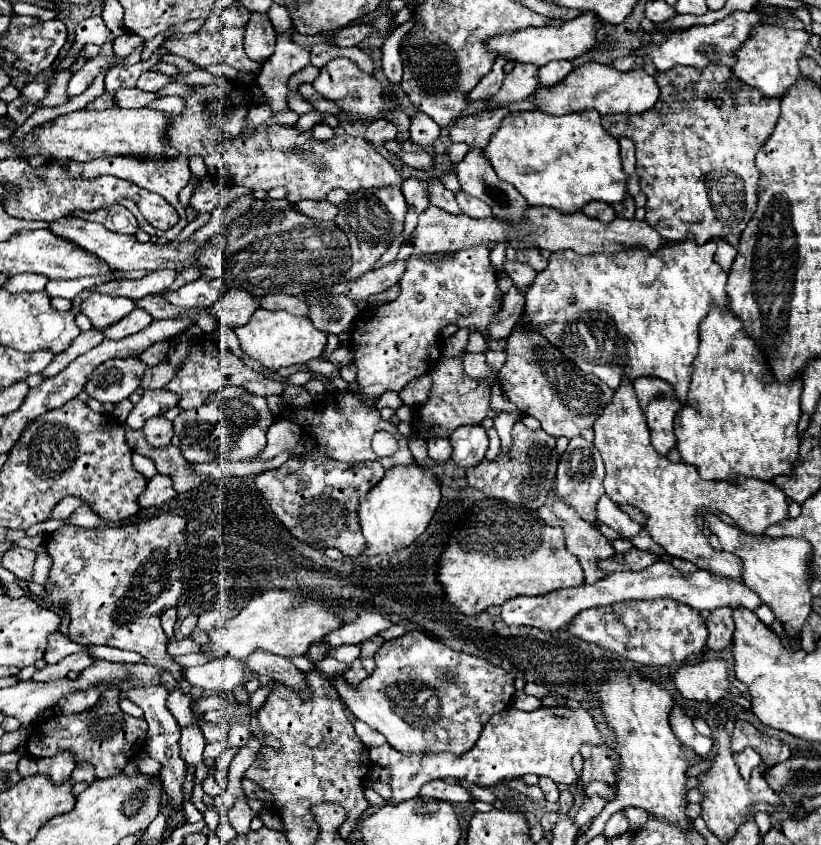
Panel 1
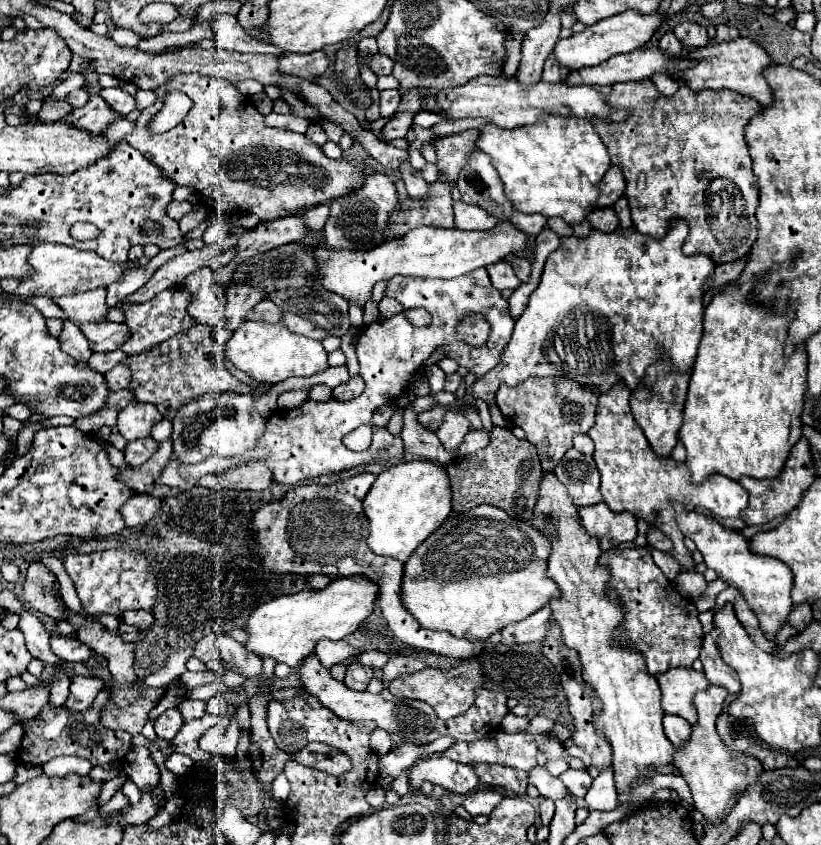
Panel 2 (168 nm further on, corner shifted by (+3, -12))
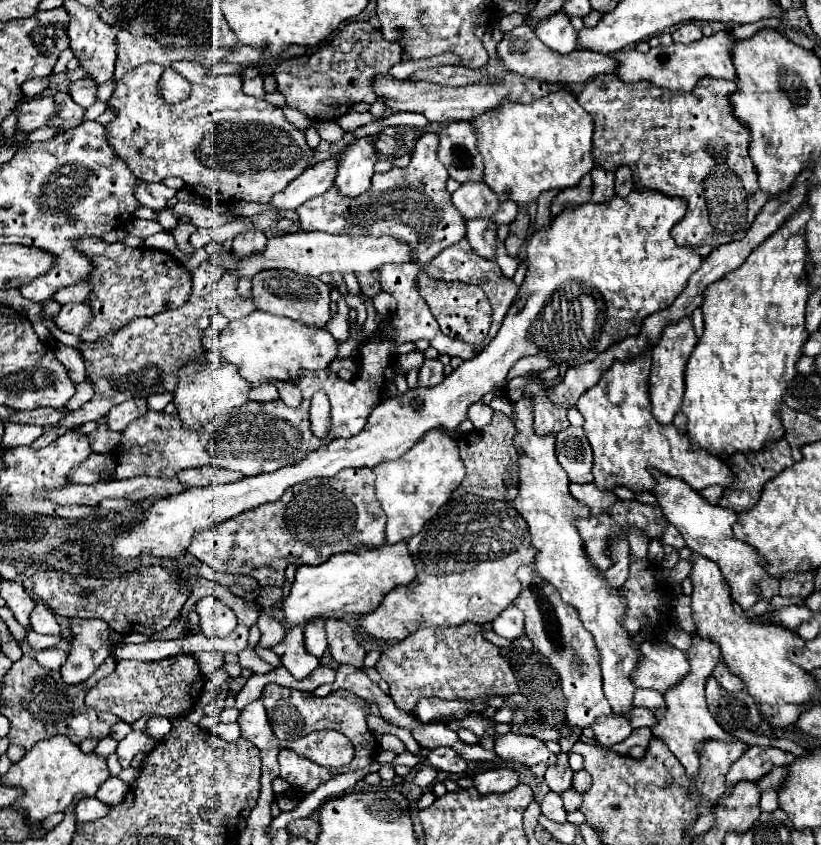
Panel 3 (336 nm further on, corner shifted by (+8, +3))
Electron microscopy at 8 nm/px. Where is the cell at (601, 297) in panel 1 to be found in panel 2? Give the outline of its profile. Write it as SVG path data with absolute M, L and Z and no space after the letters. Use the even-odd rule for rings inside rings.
M674 218L674 222L670 224L670 230L660 240L644 236L634 228L628 228L628 230L618 228L616 232L610 232L610 234L592 230L586 238L564 236L560 248L548 256L542 272L542 280L538 288L532 292L526 310L516 320L512 338L508 340L500 356L500 364L496 364L496 368L480 376L466 390L464 398L458 398L450 406L438 404L432 410L420 412L416 416L418 422L426 430L438 432L440 424L444 422L446 410L464 412L464 408L468 408L474 400L484 400L490 408L492 424L508 426L508 422L504 420L504 416L500 414L494 402L494 396L502 384L516 386L528 376L572 378L578 384L590 384L590 386L598 384L602 386L602 392L608 392L616 376L616 380L622 380L630 390L636 390L646 368L656 360L660 360L660 348L662 352L668 352L668 356L672 358L672 364L678 370L682 372L688 370L694 364L696 350L702 336L704 284L716 264L704 254L684 256L682 244L686 236L688 236L688 224L680 218Z

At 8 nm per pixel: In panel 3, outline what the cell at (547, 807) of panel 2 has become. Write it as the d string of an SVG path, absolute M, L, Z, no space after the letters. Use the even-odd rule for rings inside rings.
M551 791L541 799L541 813L555 823L565 823L565 815L567 815L563 809L561 797L557 793L551 793Z

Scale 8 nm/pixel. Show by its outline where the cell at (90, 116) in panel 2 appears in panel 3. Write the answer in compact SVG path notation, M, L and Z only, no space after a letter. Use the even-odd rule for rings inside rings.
M53 97L29 99L23 105L19 105L19 127L17 129L35 131L39 127L49 125L55 115L57 115L57 105Z

